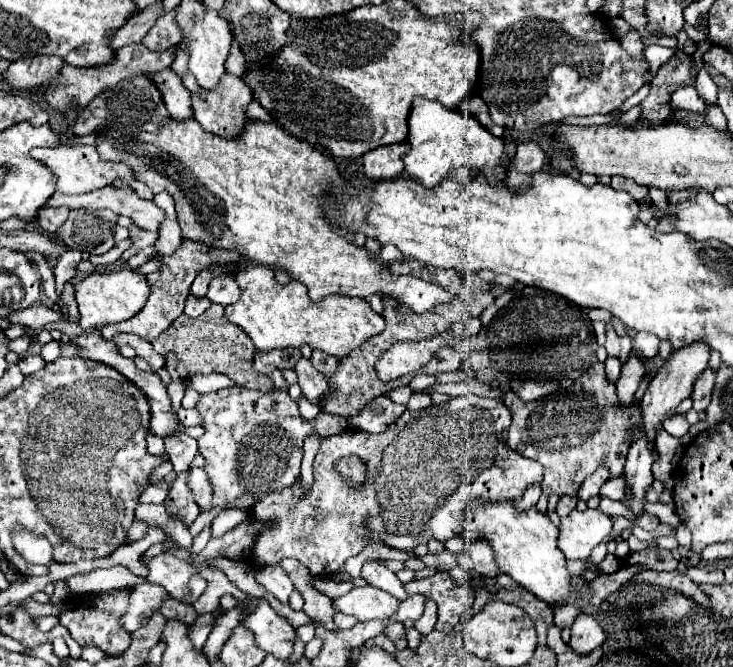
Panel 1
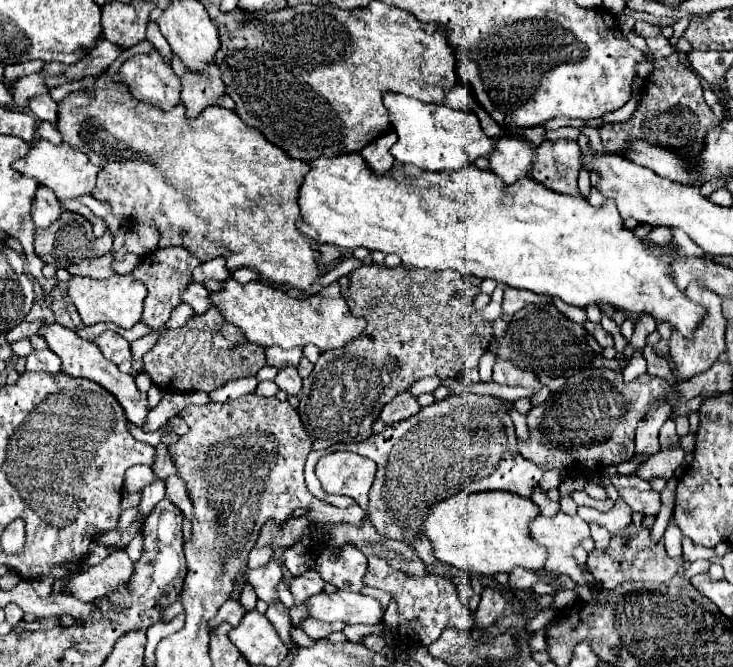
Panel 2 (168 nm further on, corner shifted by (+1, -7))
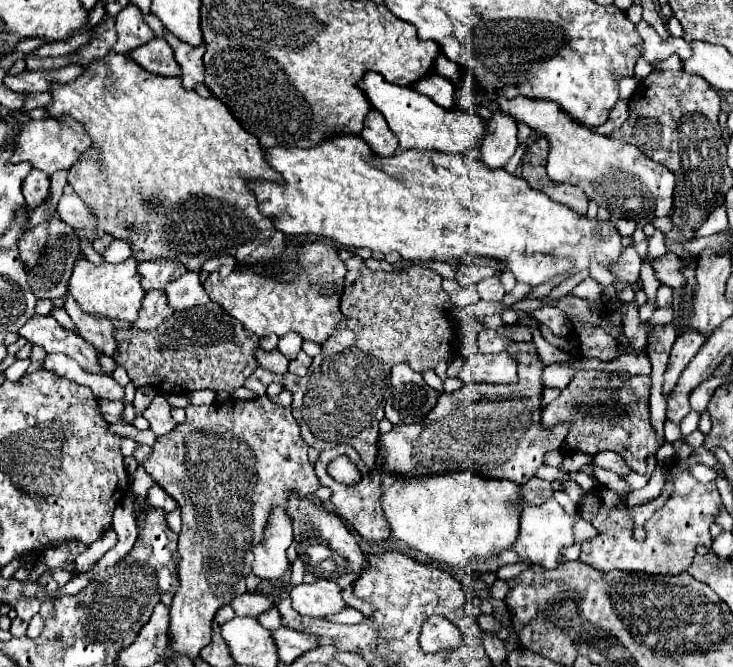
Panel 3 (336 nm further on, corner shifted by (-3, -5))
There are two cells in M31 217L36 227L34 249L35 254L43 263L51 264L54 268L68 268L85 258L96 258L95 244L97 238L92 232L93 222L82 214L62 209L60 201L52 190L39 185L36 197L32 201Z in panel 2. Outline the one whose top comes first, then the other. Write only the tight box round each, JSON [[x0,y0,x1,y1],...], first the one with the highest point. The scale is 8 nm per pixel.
[[31,185,65,230],[34,211,97,268]]

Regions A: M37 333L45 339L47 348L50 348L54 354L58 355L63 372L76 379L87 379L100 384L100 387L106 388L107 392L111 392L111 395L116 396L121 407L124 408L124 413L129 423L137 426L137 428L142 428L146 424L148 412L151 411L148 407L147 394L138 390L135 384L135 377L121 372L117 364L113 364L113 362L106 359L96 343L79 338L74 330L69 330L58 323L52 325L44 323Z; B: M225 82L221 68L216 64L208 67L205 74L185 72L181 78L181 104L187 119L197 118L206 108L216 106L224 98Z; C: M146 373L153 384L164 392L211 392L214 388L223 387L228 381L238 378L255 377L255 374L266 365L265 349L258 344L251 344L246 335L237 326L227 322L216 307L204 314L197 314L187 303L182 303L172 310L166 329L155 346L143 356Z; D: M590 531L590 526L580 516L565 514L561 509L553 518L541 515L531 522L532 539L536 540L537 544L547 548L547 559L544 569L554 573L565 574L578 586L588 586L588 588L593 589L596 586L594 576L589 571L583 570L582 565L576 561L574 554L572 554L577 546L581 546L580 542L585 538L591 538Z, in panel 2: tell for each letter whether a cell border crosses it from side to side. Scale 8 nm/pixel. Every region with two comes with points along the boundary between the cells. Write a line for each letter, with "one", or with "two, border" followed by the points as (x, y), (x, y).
A: one
B: one
C: two, border (195, 315), (179, 327), (166, 329)
D: one

